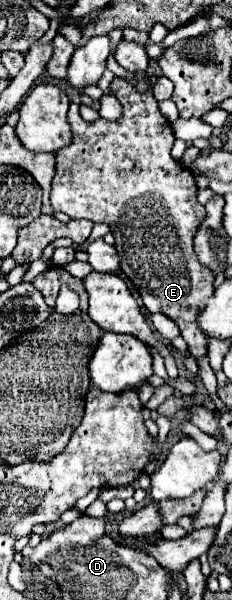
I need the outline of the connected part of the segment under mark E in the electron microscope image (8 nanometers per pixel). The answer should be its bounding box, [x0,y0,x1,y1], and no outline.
[50,78,214,358]

